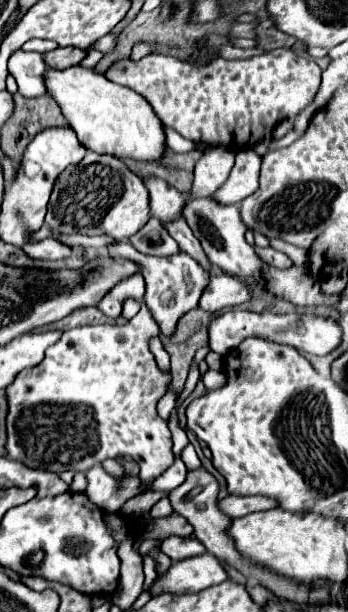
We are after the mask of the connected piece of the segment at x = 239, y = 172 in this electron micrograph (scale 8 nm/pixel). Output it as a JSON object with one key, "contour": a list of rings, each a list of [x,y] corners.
{"contour":[[[253,150],[237,152],[237,160],[229,174],[229,180],[213,194],[213,198],[219,200],[221,204],[239,204],[245,196],[257,190],[259,170],[261,170],[259,154],[255,154]]]}

